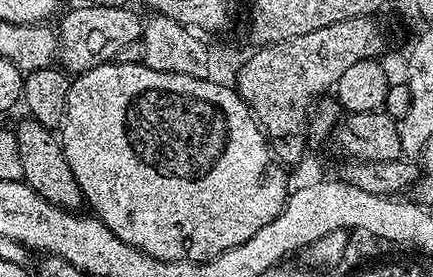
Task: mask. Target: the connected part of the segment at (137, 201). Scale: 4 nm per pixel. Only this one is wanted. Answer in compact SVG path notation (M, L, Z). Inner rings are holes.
M106 63L95 67L86 73L78 73L72 78L72 85L69 94L67 95L65 120L59 126L59 136L61 138L61 146L65 152L67 163L71 167L71 175L75 175L75 179L81 188L82 198L90 205L92 212L102 221L105 226L113 232L119 239L123 239L123 243L127 243L131 247L135 247L140 253L151 255L160 261L209 261L213 257L217 257L223 251L227 251L231 247L239 247L243 243L251 240L263 227L267 227L267 223L271 223L271 219L275 219L275 215L279 215L279 211L283 211L285 199L287 196L287 188L285 189L285 173L284 168L269 169L269 157L271 158L271 142L265 136L265 131L260 123L253 117L253 112L247 107L245 100L237 93L236 88L225 85L216 85L213 79L204 77L188 77L187 75L175 75L174 73L160 73L154 69L149 69L145 64L126 65L118 63Z

